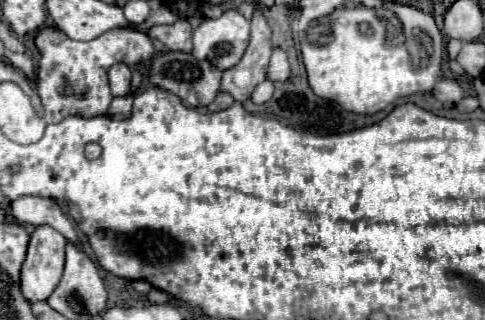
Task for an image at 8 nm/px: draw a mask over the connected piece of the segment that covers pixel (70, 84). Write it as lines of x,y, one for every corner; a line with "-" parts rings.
45,28
37,34
35,44
41,52
41,60
37,68
37,76
39,76
37,92
45,108
43,120
47,124
61,122
71,114
81,114
87,118
107,114
109,104
113,100
107,82
107,70
117,62
123,62
133,68
139,62
149,60
153,56
151,38
145,32
133,28
117,28
89,42
77,42
67,38
57,28

